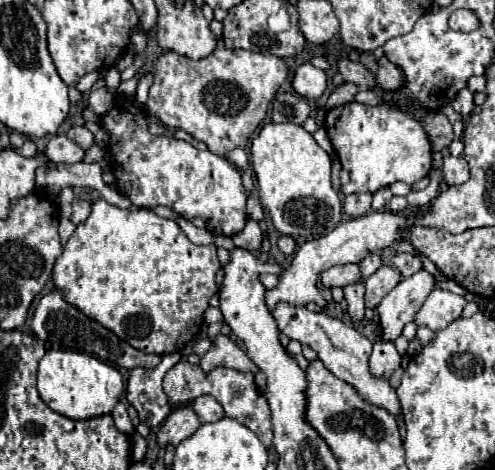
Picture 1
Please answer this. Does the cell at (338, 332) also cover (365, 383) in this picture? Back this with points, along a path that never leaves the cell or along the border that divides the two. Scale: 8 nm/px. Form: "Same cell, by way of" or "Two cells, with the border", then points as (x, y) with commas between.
Same cell, by way of (363, 360)

